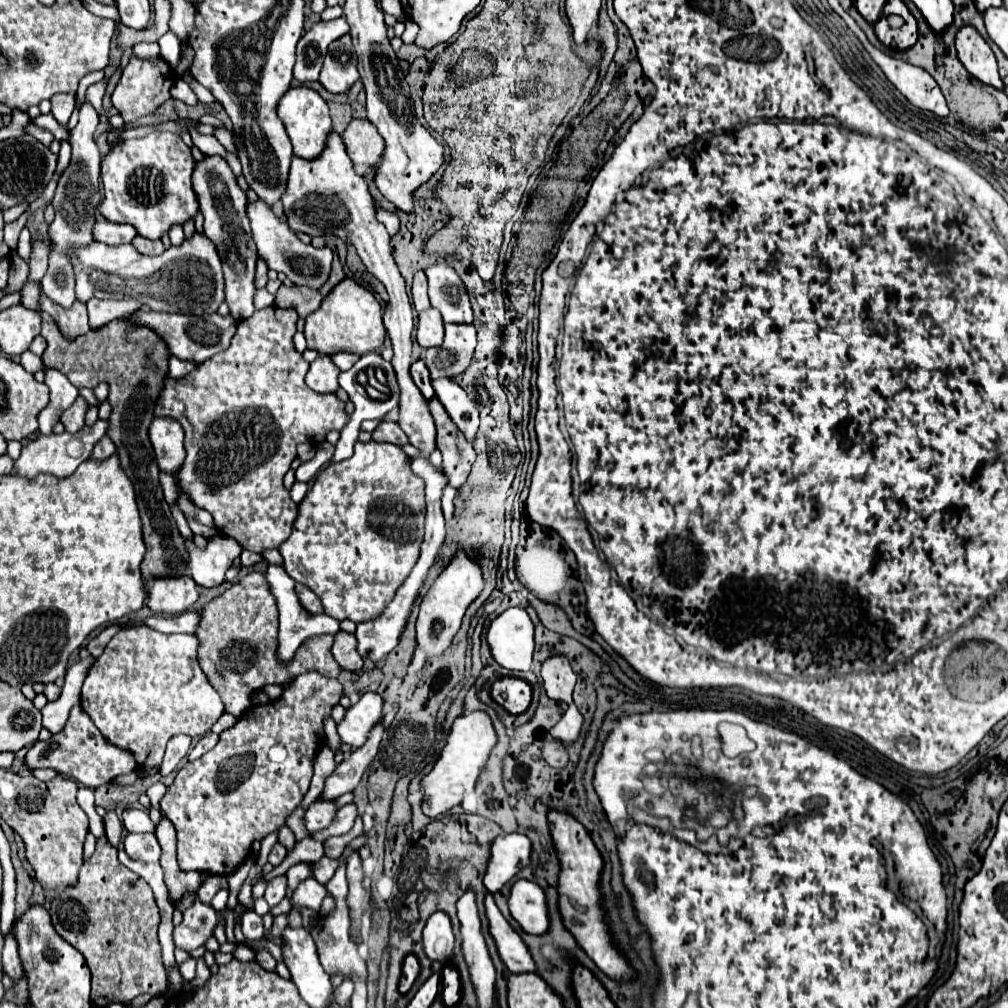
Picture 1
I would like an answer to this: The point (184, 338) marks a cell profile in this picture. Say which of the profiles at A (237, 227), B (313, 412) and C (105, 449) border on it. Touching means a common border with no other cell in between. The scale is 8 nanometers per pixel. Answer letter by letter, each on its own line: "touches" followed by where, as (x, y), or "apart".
A: touches (233, 316)
B: touches (221, 350)
C: apart

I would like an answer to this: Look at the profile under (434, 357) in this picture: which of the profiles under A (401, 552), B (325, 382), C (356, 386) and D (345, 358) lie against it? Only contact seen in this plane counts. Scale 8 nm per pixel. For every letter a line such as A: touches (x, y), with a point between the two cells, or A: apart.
A: apart
B: apart
C: apart
D: apart

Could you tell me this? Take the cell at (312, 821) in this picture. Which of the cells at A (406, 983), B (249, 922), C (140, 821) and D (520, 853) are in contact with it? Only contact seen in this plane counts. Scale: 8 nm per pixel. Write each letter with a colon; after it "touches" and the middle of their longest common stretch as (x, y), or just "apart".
A: apart
B: apart
C: apart
D: apart

